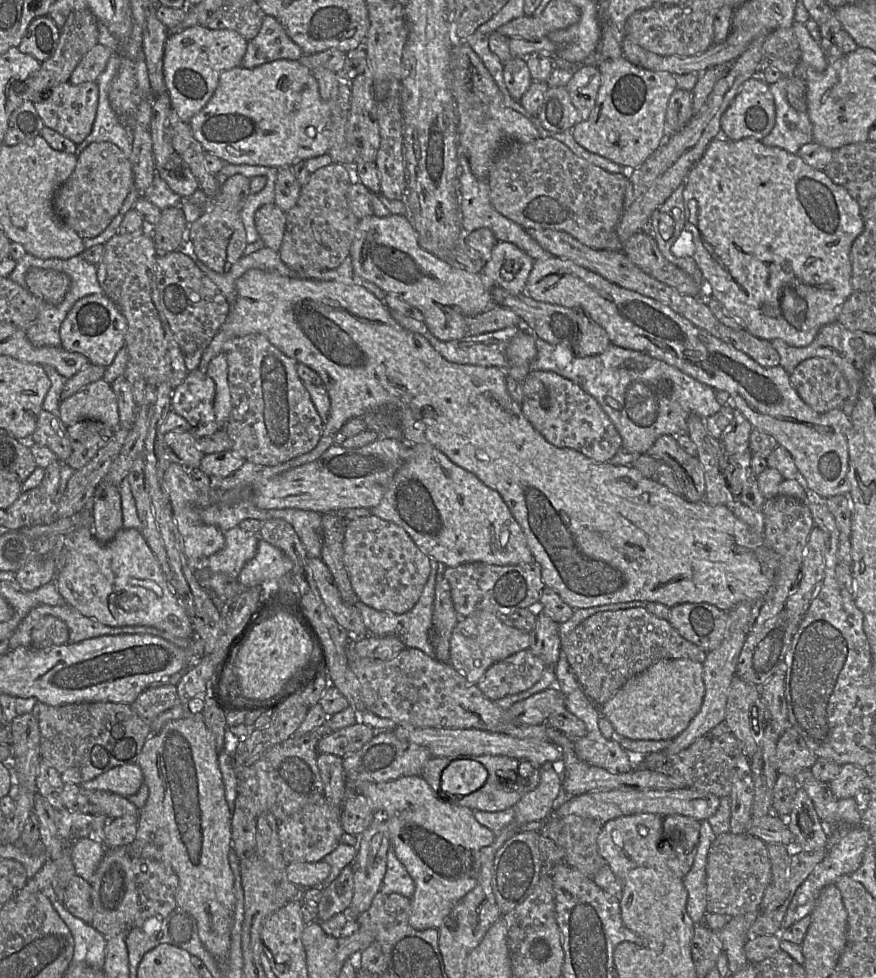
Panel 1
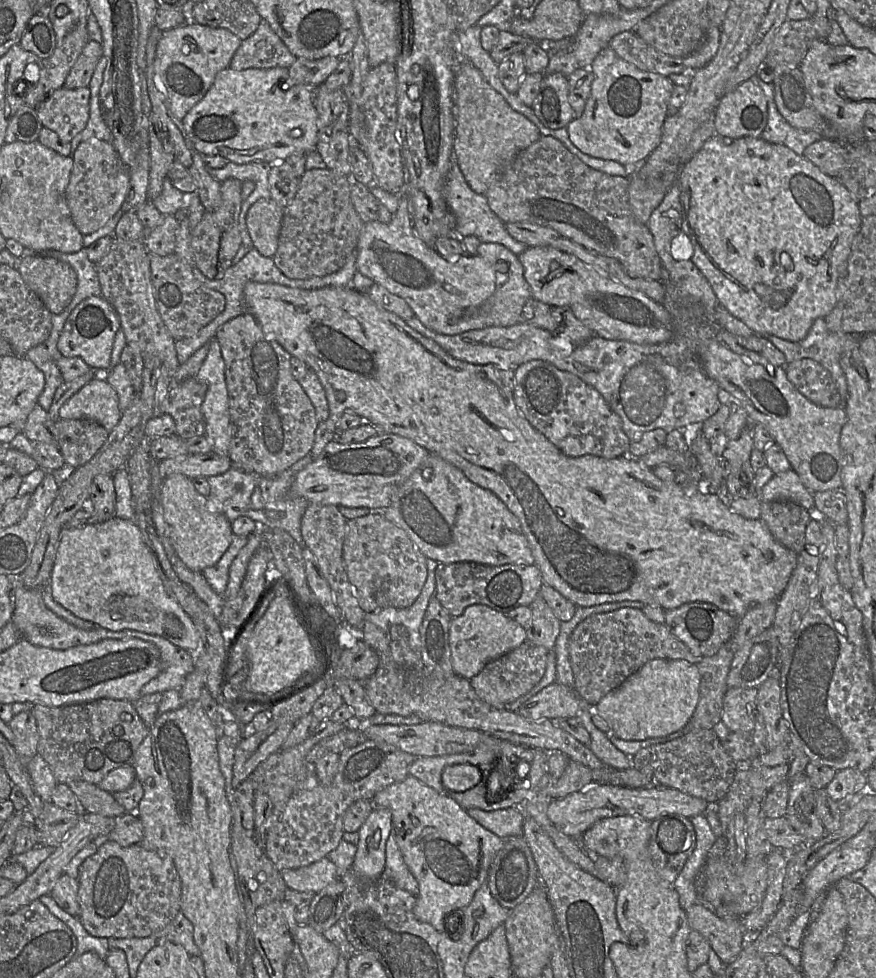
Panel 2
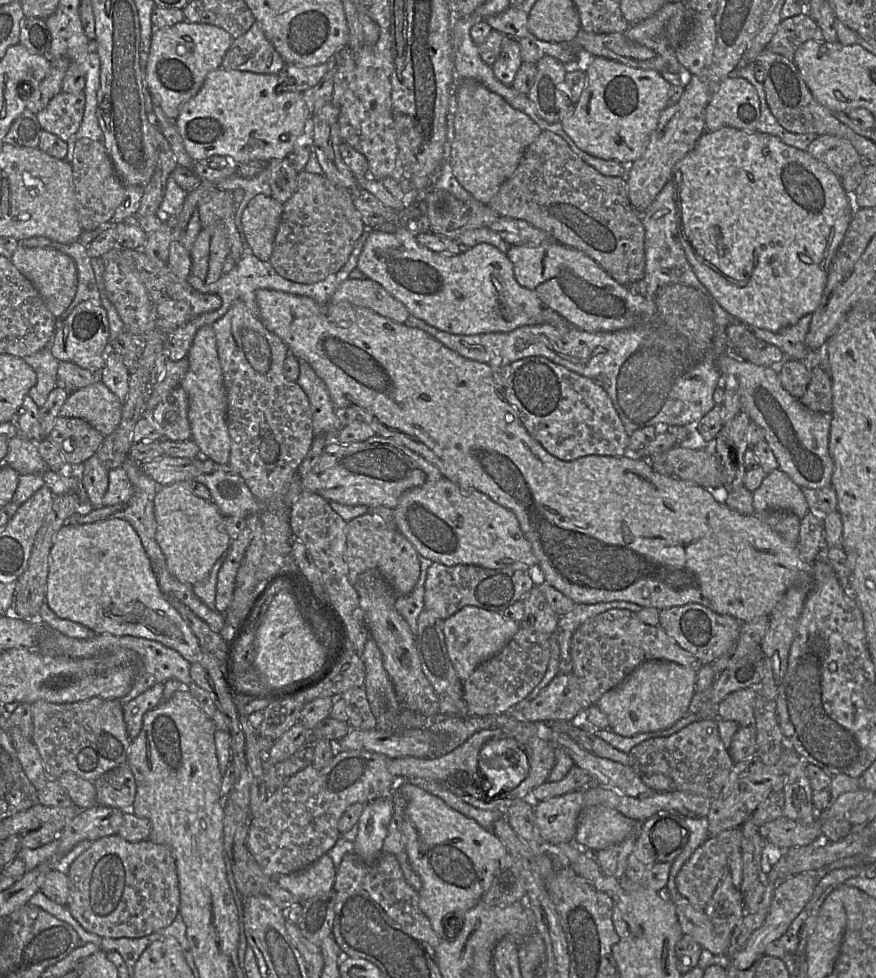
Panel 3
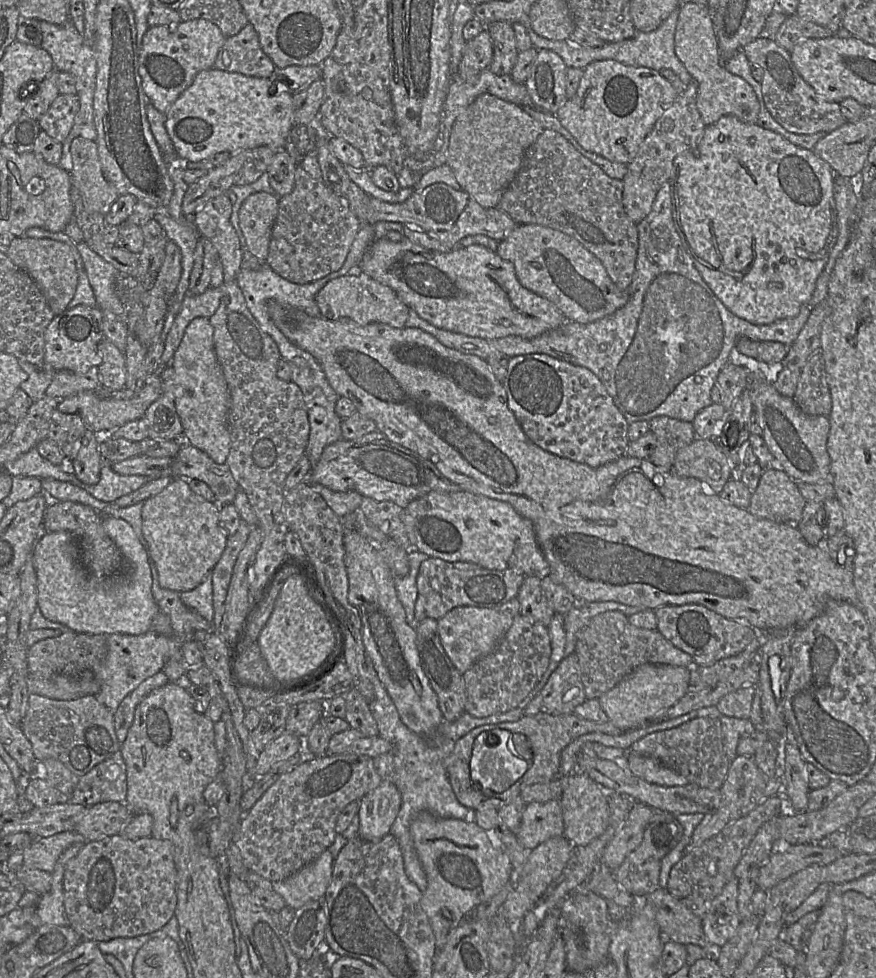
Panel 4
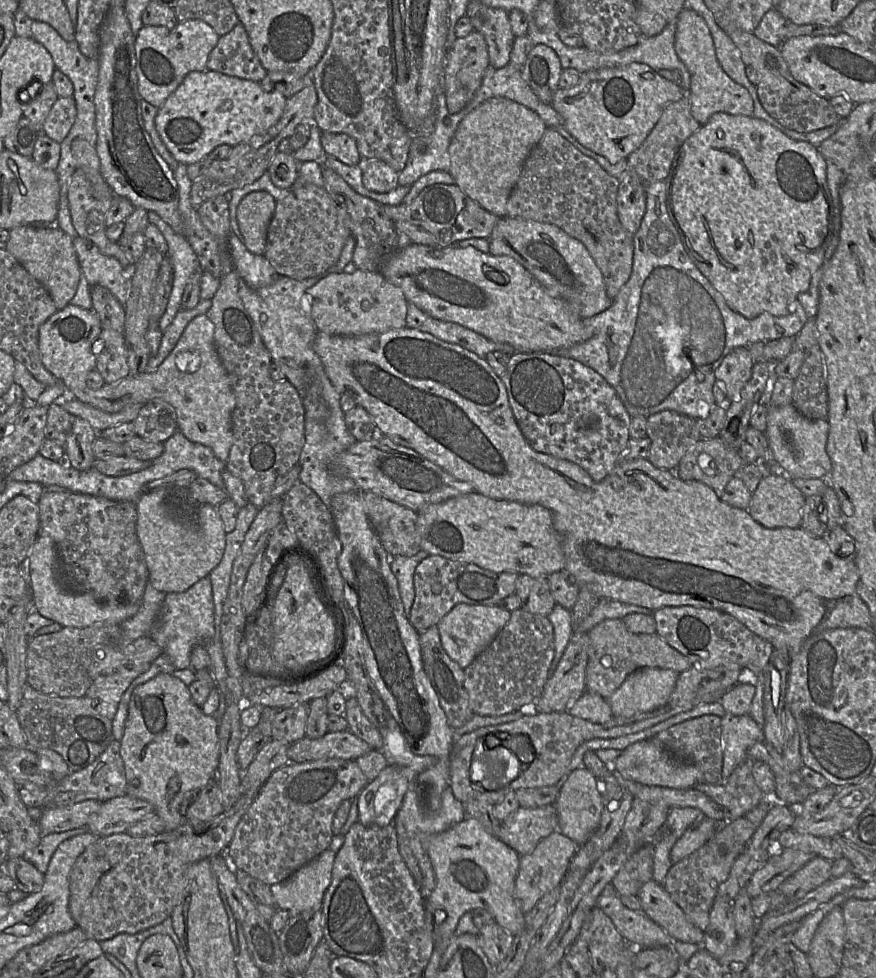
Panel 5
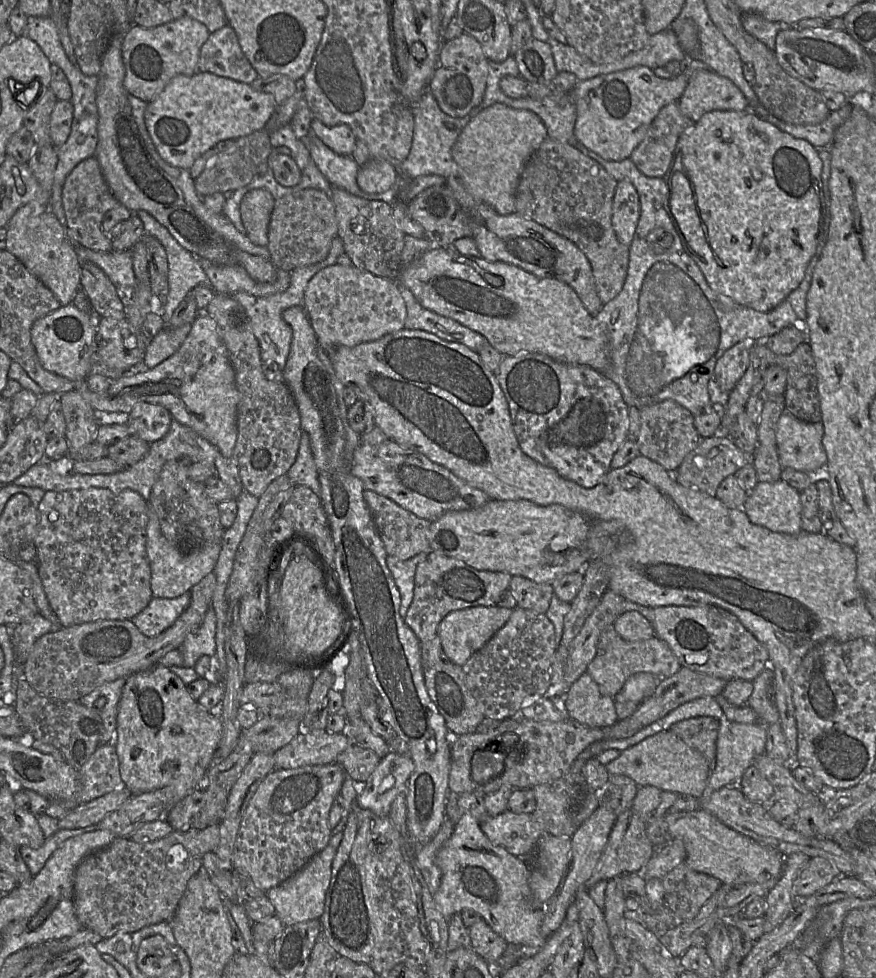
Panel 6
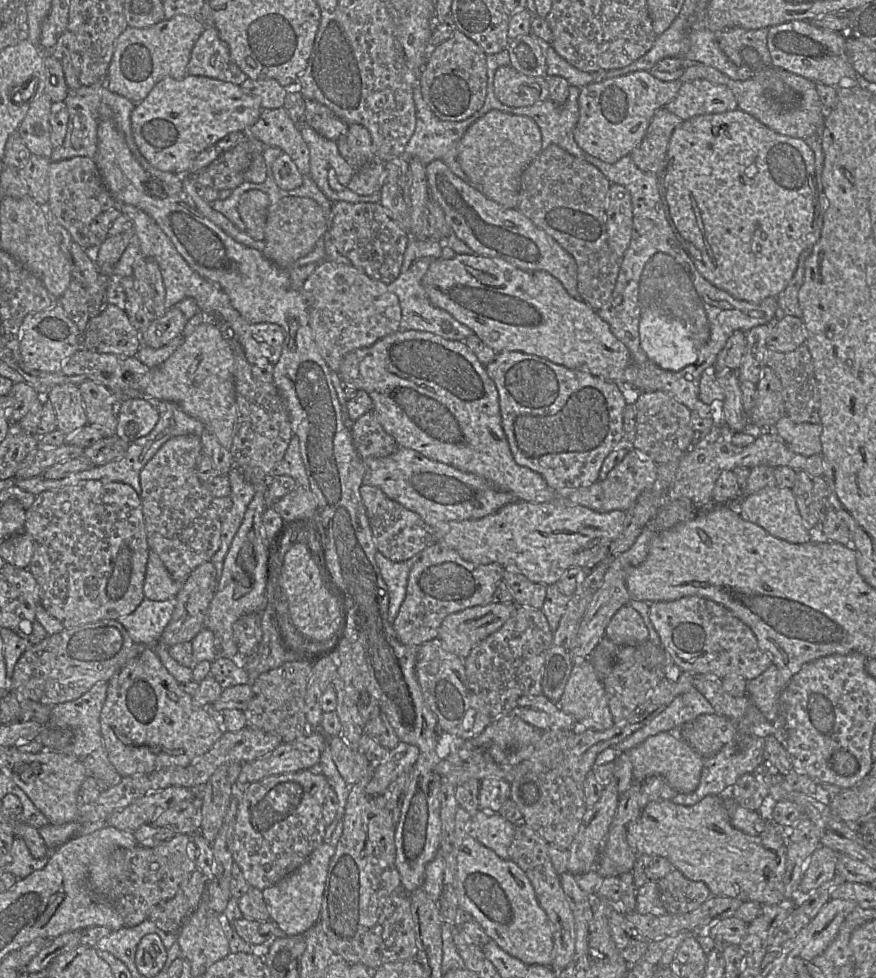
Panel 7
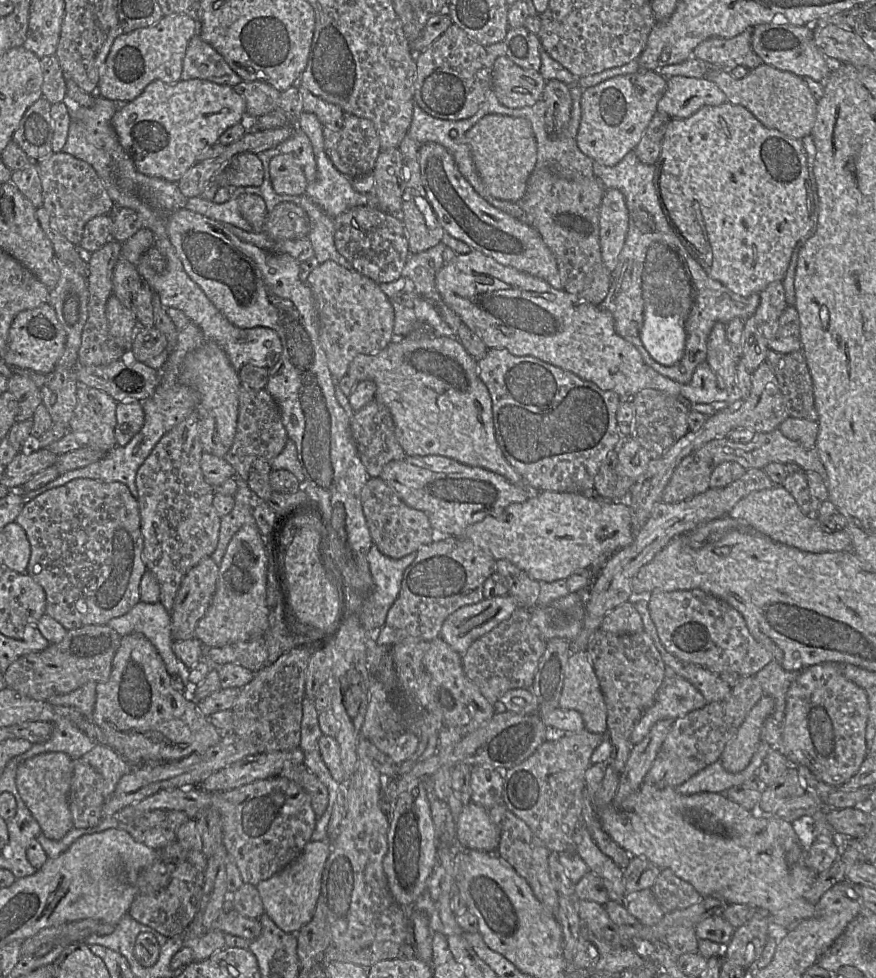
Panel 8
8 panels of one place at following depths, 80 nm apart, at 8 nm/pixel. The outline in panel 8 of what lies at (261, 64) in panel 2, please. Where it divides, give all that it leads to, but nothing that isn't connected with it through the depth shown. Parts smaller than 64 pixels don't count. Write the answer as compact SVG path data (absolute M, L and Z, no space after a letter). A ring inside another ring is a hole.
M196 34L189 42L183 59L181 80L204 79L234 87L242 78L221 54Z

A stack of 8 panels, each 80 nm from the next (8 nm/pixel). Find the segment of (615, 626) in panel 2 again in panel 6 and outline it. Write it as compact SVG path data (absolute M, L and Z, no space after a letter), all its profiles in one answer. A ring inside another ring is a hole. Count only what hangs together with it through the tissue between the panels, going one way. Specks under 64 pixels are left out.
M613 624L601 633L596 654L589 663L587 673L598 684L602 694L614 697L627 679L639 672L649 672L660 678L676 674L682 665L666 642L656 635L647 640L630 642L624 640L614 629Z

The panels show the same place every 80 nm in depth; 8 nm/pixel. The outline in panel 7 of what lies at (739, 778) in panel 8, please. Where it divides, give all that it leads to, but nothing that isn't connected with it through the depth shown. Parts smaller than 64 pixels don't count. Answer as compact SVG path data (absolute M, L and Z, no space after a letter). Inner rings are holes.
M738 735L726 744L716 755L705 758L699 785L689 794L677 793L673 802L684 806L692 806L707 795L726 795L737 780L747 773L760 771L763 763L765 738L755 735Z

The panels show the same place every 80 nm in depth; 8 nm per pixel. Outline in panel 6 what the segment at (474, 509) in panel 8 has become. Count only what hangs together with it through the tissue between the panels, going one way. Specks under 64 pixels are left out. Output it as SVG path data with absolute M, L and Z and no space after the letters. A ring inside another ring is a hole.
M391 439L378 445L360 443L350 459L350 471L362 480L364 489L375 491L430 522L435 521L447 512L478 508L490 500L485 492L469 485L445 467L432 462L420 452L401 447Z

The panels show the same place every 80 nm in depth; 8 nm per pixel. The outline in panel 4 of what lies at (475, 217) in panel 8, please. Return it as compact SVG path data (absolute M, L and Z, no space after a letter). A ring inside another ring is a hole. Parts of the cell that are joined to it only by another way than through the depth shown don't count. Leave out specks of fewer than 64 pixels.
M518 224L501 241L496 253L514 264L520 284L548 299L567 321L591 323L623 307L628 291L619 290L602 263L578 240L550 227Z

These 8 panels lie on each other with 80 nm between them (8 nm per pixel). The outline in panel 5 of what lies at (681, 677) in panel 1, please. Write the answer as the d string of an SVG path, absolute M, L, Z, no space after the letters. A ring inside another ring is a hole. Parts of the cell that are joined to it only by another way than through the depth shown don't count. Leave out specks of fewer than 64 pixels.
M654 667L636 670L607 699L613 715L629 718L665 706L679 674L672 669Z

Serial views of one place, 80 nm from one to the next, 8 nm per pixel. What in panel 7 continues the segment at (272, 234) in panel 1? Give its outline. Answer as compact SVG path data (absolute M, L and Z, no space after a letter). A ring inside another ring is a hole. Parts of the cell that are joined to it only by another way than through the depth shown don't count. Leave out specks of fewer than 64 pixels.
M261 190L246 191L240 198L238 211L246 225L246 232L255 240L264 240L269 197Z

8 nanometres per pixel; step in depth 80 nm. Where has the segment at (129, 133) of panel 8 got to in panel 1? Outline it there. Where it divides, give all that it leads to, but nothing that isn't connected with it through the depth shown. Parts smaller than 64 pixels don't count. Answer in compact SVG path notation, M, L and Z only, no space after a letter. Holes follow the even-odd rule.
M277 60L251 69L236 67L222 72L211 99L189 124L205 152L232 164L278 169L327 154L330 148L329 130L326 129L328 119L329 106L320 97L312 71L298 60Z

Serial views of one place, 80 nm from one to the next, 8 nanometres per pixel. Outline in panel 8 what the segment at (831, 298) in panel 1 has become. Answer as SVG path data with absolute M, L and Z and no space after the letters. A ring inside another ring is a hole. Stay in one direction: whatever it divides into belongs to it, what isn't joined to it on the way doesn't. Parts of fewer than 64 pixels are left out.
M725 102L718 106L704 106L686 118L672 118L666 128L659 159L655 163L654 185L661 198L671 224L690 254L713 279L741 296L759 294L767 285L782 281L789 267L793 249L800 247L816 230L819 212L817 190L813 190L807 165L807 153L801 139L764 126L747 108Z

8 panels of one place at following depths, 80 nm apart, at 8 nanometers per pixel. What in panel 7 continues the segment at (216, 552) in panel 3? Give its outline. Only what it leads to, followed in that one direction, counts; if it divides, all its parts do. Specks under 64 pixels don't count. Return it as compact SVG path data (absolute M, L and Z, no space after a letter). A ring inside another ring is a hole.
M150 550L144 580L144 596L152 601L174 598L183 583L175 581L159 556Z

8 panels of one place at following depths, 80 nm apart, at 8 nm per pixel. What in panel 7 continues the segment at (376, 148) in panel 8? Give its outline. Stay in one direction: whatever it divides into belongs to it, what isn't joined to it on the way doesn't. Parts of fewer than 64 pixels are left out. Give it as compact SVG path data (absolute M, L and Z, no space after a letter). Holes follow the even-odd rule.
M350 124L348 132L336 142L340 155L355 170L375 162L369 131L360 124Z

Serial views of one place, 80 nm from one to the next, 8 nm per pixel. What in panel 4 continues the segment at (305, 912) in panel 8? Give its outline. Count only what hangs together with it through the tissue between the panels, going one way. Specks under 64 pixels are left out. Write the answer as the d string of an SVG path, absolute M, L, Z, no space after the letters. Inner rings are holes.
M326 849L290 877L271 882L273 889L281 895L286 906L295 910L311 900L323 898L332 878L334 860Z

